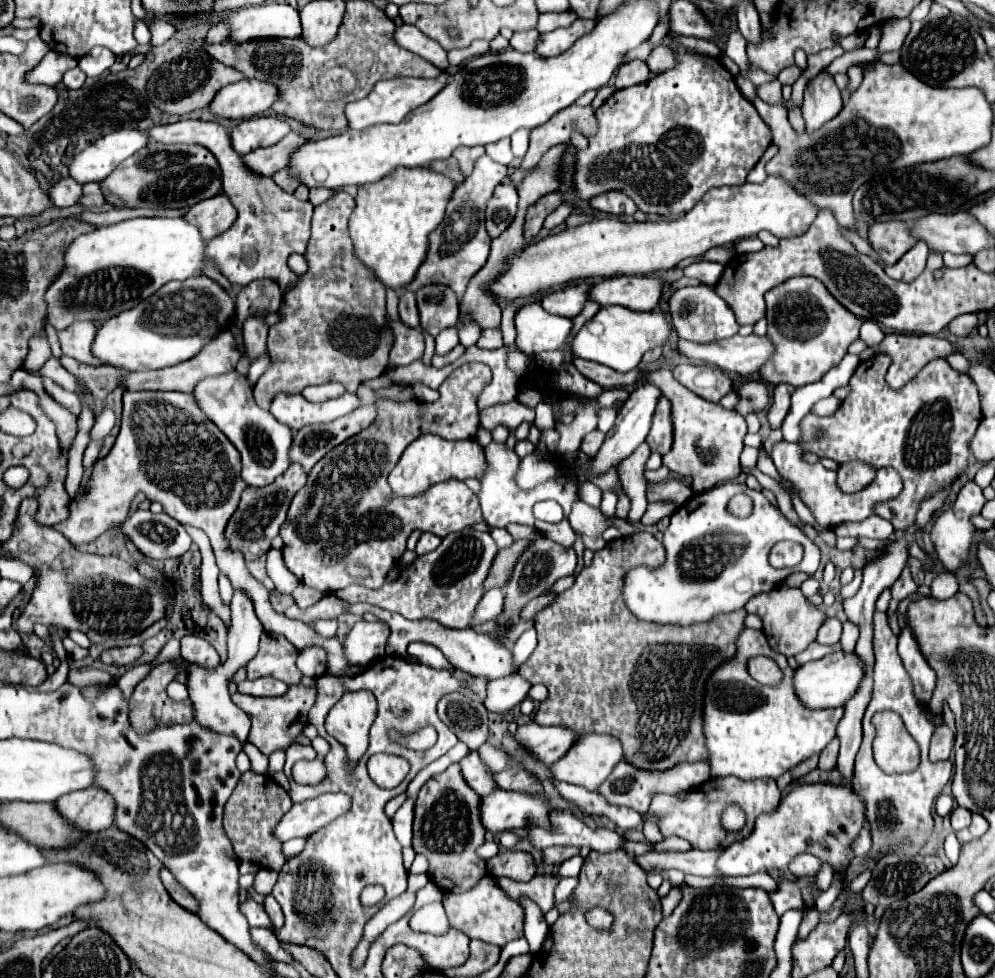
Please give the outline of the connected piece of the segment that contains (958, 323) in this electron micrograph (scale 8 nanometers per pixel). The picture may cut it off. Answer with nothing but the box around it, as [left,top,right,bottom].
[946,313,978,337]

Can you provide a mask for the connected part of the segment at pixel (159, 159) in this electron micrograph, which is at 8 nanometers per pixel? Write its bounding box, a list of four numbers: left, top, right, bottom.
[100,143,222,209]

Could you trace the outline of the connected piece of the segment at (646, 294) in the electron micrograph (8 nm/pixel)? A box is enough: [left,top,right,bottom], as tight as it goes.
[588,277,662,311]

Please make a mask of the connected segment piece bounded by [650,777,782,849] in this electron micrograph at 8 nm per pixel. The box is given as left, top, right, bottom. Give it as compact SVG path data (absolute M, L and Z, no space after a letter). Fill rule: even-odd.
M724 777L724 779L710 779L708 783L690 791L690 795L686 799L676 799L674 795L666 795L666 793L656 793L652 797L650 811L660 815L658 827L660 827L664 837L678 835L678 837L688 839L694 849L714 849L716 845L728 847L736 839L738 841L746 839L754 829L756 817L762 815L762 813L774 811L776 805L780 803L780 797L782 797L782 793L776 787L774 779L742 781L742 779L736 779L736 777ZM726 805L738 805L746 813L746 827L742 827L738 833L728 833L720 825L720 819L722 819L722 813L724 813Z

